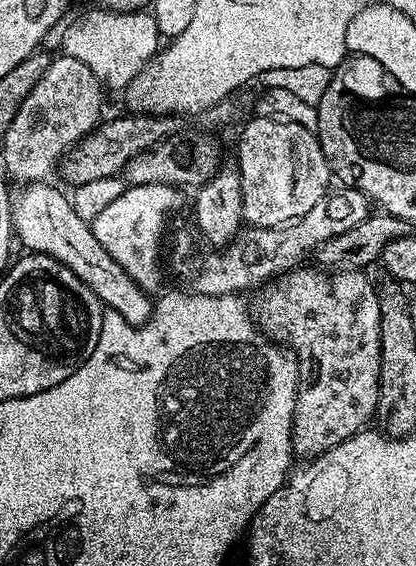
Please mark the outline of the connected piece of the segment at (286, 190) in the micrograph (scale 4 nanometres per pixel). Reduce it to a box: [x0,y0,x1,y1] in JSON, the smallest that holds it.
[239,116,333,228]

